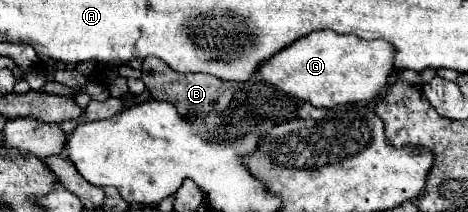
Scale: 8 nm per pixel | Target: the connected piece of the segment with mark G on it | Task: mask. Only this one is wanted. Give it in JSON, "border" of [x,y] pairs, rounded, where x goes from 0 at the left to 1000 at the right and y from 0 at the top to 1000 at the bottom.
{"border":[[[677,142],[609,217],[583,255],[579,283],[553,302],[545,358],[677,509],[716,509],[729,491],[797,472],[840,330],[835,217],[823,189],[784,198],[759,160]]]}

